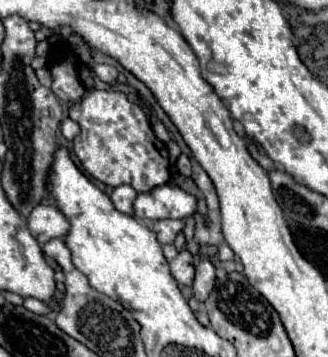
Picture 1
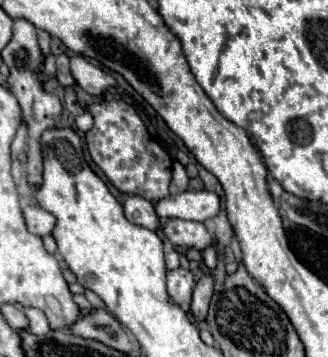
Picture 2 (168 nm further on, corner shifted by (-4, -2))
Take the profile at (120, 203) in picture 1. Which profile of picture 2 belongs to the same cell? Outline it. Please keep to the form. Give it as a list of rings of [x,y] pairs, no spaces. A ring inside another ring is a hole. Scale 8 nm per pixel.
[[[130,195],[124,201],[124,213],[126,213],[126,219],[136,223],[136,225],[142,225],[142,227],[146,227],[150,231],[158,231],[160,229],[160,217],[156,215],[154,205],[144,197]]]

